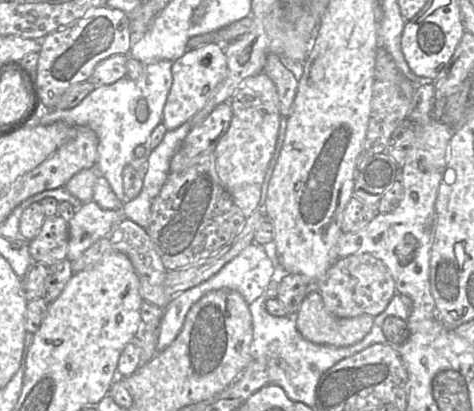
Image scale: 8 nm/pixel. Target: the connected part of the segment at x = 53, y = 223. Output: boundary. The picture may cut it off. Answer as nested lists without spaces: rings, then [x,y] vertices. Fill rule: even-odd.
[[[59,215],[46,217],[37,236],[29,242],[32,260],[49,267],[66,259],[68,239],[68,222]]]

